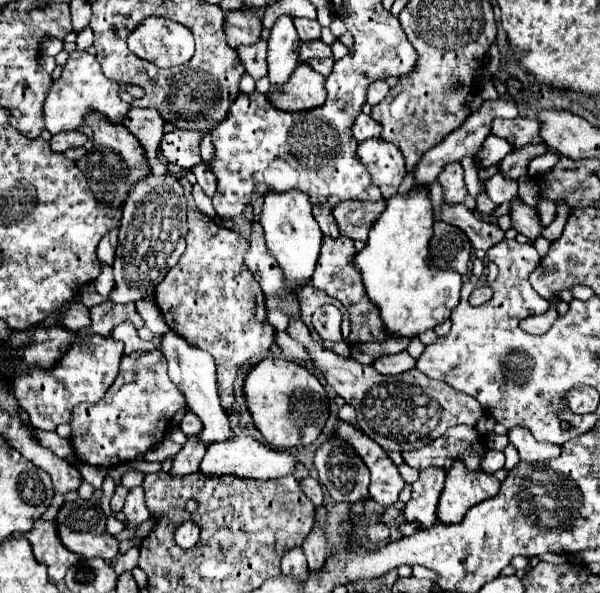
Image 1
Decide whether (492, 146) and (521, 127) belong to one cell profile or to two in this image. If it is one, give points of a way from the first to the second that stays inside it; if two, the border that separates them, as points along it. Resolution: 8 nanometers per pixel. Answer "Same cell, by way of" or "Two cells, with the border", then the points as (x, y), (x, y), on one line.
Two cells, with the border (490, 133), (494, 133), (496, 136), (502, 137), (504, 140), (507, 140), (509, 142), (509, 145), (511, 145), (512, 150)

